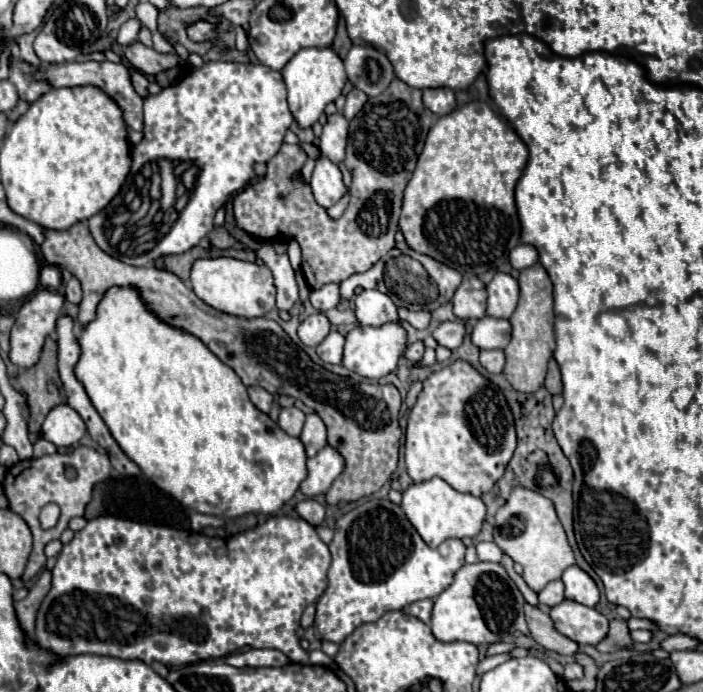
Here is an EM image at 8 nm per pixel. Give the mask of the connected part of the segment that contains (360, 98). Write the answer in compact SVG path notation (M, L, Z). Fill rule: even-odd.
M353 88L353 90L347 94L347 102L345 102L345 108L343 108L343 116L345 116L347 120L351 120L351 118L363 108L365 102L367 102L365 92Z

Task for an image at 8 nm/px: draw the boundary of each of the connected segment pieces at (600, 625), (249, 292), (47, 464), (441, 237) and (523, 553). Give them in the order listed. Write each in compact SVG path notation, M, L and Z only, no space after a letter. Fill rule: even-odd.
M563 600L549 610L555 628L577 644L595 646L607 634L609 620L595 608L577 604L575 600Z
M231 256L217 258L199 258L191 268L191 286L193 292L209 306L233 314L233 316L265 316L271 308L275 308L275 284L271 270L265 264L243 262Z
M79 446L69 454L59 454L57 452L53 456L29 458L29 460L23 460L23 462L19 462L19 464L15 464L15 466L11 466L7 470L5 480L3 480L3 492L5 492L7 500L9 500L9 508L15 514L19 514L33 532L33 552L29 556L29 562L27 562L25 574L23 574L25 582L35 578L45 568L45 560L47 560L45 554L43 554L45 544L51 542L51 540L57 540L61 536L61 532L67 528L69 518L83 516L85 506L91 500L95 482L107 480L109 474L111 474L109 456L105 452L101 452L101 450L97 452L97 450L89 448L89 446ZM49 502L55 502L61 508L61 516L59 516L59 522L57 522L55 528L43 530L39 526L39 512Z
M475 100L441 116L429 130L417 168L403 192L399 229L407 246L463 276L495 272L519 244L513 192L527 158L523 140L487 102Z
M513 488L509 494L509 500L497 510L495 516L495 544L509 554L517 564L523 566L523 580L527 586L535 592L541 592L541 588L551 582L559 580L563 570L575 564L573 550L567 542L565 530L555 514L553 502L539 492L533 492L531 488Z

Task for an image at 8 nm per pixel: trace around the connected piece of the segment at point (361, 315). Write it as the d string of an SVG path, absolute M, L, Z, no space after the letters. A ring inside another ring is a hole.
M363 290L355 296L355 316L361 326L383 326L387 322L399 322L397 306L389 296L377 290Z

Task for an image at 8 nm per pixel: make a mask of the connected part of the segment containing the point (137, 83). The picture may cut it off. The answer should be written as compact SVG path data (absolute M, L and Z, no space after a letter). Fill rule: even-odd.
M133 70L131 78L133 78L133 86L135 86L137 94L139 94L139 96L143 96L143 98L147 98L147 96L149 96L149 90L147 90L149 80L147 80L147 78L145 78L141 72L137 72L137 70Z

